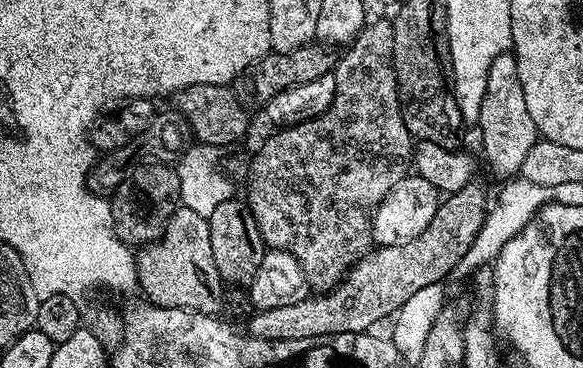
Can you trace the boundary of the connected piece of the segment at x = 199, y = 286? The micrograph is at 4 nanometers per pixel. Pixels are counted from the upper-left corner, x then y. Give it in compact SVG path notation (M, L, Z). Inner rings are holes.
M179 206L171 214L165 227L165 233L159 240L144 245L136 253L137 288L144 299L155 307L181 307L187 311L202 312L205 309L205 236L211 236L211 230L205 232L209 225L208 219L194 210Z

